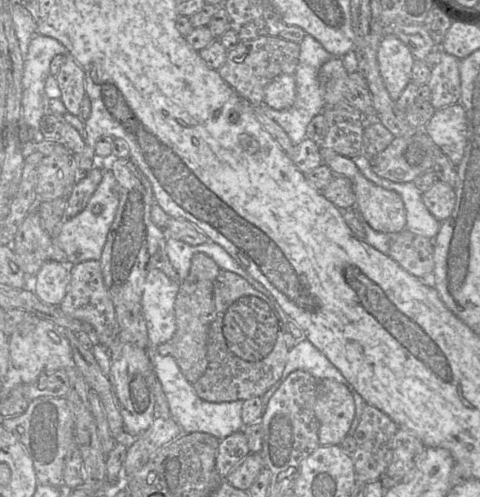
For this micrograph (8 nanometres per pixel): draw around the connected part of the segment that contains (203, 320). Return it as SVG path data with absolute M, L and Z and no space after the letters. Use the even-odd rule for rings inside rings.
M197 253L192 258L190 272L180 284L174 305L176 331L173 337L157 347L160 355L175 359L182 374L190 383L195 383L206 371L207 337L211 322L214 319L214 282L220 272L219 266L206 254Z

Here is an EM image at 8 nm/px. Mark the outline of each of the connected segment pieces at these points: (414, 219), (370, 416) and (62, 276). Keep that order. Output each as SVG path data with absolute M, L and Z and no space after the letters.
M361 155L352 160L367 180L400 195L406 212L406 230L434 240L439 232L441 223L433 217L423 203L423 193L412 182L397 183L379 177L371 169L370 159L366 155Z
M369 404L364 405L353 434L356 442L352 454L355 481L379 480L391 462L397 431L398 426L385 413Z
M47 260L36 277L28 276L28 284L24 289L31 289L47 304L59 306L68 292L72 266L72 264Z

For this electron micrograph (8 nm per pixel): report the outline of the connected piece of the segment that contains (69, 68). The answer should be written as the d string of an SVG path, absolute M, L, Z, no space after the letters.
M69 53L56 75L56 80L61 91L60 99L66 109L74 116L80 116L81 103L86 96L84 79L83 69Z

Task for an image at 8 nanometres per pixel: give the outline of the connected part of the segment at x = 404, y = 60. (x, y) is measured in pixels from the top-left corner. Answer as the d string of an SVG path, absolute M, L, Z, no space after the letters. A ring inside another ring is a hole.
M393 33L380 41L377 53L379 72L393 101L396 101L411 82L415 61L409 48Z

